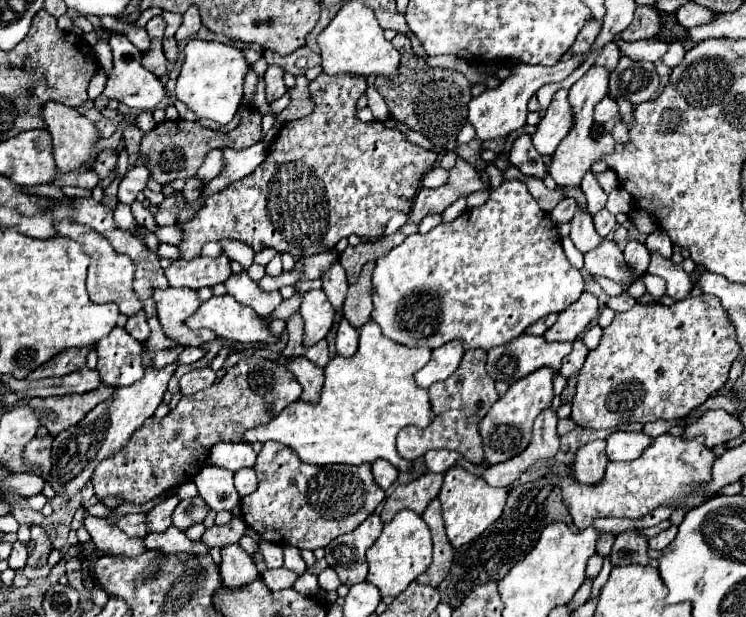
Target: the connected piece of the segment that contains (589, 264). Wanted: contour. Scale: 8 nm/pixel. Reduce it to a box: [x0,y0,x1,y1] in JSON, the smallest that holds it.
[584,240,638,284]

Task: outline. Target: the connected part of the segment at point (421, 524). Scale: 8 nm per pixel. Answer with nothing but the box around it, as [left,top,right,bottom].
[366,510,432,598]

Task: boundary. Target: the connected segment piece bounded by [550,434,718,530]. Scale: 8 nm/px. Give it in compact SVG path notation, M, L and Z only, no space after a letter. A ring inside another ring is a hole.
M662 434L640 458L632 462L610 462L606 478L596 486L580 486L566 466L552 466L552 474L560 476L564 502L574 518L574 524L584 530L596 518L628 518L638 520L658 506L692 510L706 502L710 494L704 492L712 480L712 464L718 456L704 444L704 438L684 440L680 436Z

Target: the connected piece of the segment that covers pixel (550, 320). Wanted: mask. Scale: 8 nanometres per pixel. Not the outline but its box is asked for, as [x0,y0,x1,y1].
[526,314,556,336]

